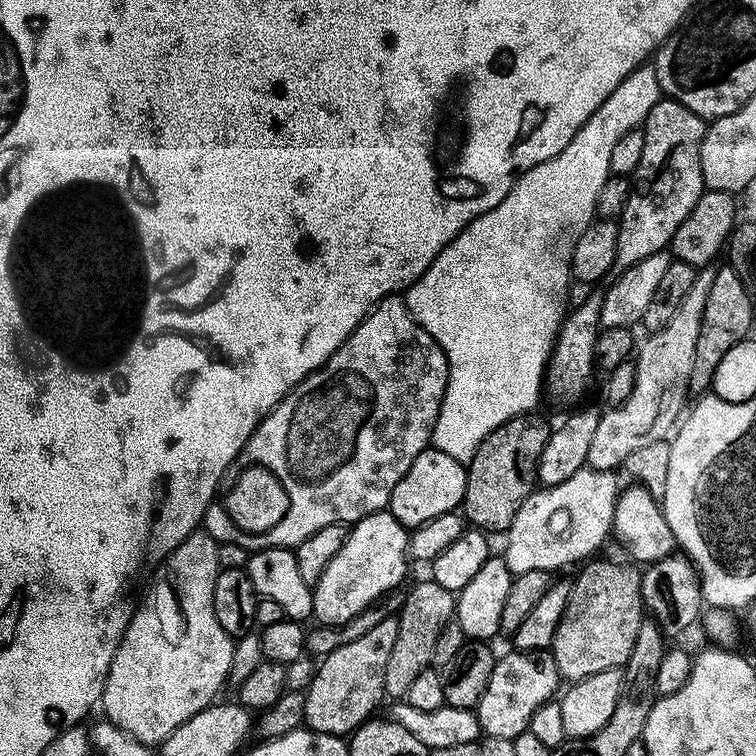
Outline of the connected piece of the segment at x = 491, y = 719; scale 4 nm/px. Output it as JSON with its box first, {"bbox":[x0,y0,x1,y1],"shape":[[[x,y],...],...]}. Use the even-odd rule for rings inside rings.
{"bbox":[474,651,562,740],"shape":[[[511,651],[497,659],[494,674],[490,674],[490,686],[486,694],[482,694],[479,704],[474,709],[480,723],[480,731],[484,736],[512,740],[518,734],[527,732],[534,710],[549,703],[557,695],[562,684],[562,677],[551,651]]]}

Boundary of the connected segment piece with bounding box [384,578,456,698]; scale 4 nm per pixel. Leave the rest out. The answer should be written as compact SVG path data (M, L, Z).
M424 578L421 584L407 591L404 605L398 613L398 642L394 642L394 650L390 650L390 658L386 661L384 675L384 691L389 697L407 697L414 678L422 674L422 670L430 667L434 654L434 642L438 642L438 634L453 619L456 610L456 597L446 586L438 586L430 578Z

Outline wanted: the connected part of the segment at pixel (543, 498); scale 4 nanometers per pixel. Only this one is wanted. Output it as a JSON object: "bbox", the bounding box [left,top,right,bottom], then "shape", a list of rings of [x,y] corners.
{"bbox":[502,466,622,576],"shape":[[[585,466],[566,478],[566,482],[549,488],[540,486],[532,491],[507,530],[508,541],[502,549],[506,566],[510,566],[516,576],[526,574],[526,570],[555,573],[556,568],[579,565],[595,557],[604,539],[613,535],[614,506],[622,491],[620,474],[616,470],[595,472]]]}

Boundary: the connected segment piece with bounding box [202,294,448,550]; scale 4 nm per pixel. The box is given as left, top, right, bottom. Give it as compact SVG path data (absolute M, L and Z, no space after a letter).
M393 294L384 297L371 312L365 316L346 338L346 342L325 362L321 368L311 372L300 384L296 385L279 404L276 409L264 417L263 422L252 431L252 437L244 443L244 448L233 459L232 465L224 471L220 480L220 487L216 489L215 496L208 504L202 521L203 531L211 534L212 539L225 544L234 542L234 546L242 546L249 550L257 548L291 548L295 549L314 530L322 530L322 526L331 524L353 525L356 521L366 518L375 512L383 512L388 507L394 486L410 470L412 459L429 447L432 431L440 413L440 407L446 394L448 385L448 359L442 346L411 316L405 301L399 295Z

